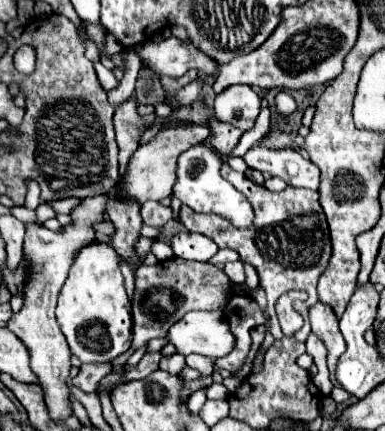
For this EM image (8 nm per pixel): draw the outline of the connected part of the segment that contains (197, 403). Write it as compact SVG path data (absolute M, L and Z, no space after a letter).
M206 388L196 391L188 400L188 409L190 413L198 414L207 401Z

